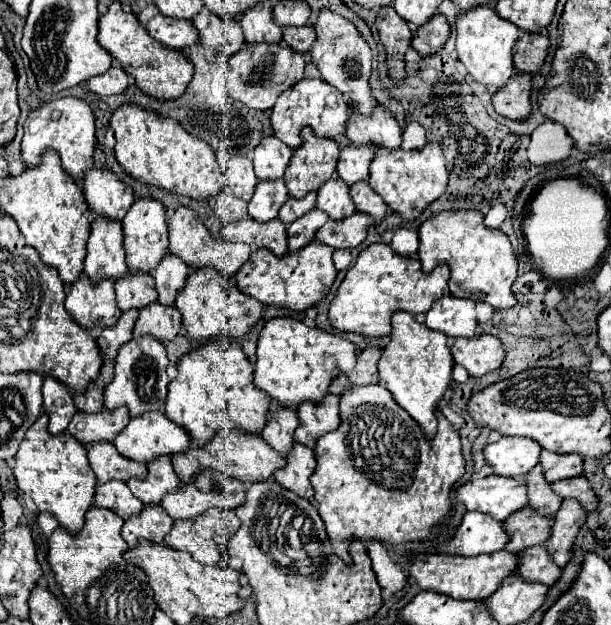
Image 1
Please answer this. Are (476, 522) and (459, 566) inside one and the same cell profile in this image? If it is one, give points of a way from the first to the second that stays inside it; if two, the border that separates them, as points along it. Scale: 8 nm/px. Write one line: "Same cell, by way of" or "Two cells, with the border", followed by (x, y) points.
Two cells, with the border (436, 551), (462, 556), (479, 556), (482, 554), (494, 553), (495, 551), (505, 550)

